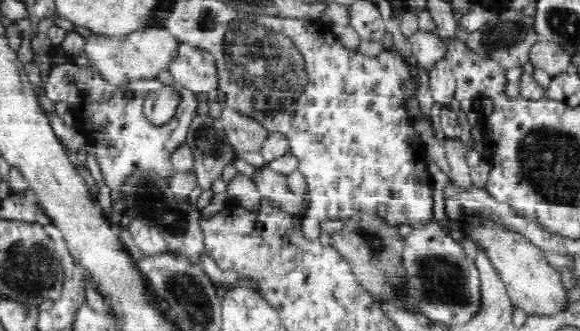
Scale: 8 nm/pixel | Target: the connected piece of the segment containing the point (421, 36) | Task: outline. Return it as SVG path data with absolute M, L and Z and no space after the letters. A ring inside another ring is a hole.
M418 30L411 36L409 42L413 49L412 56L417 58L417 62L428 71L434 62L447 58L447 44L440 38L437 32L430 34Z

